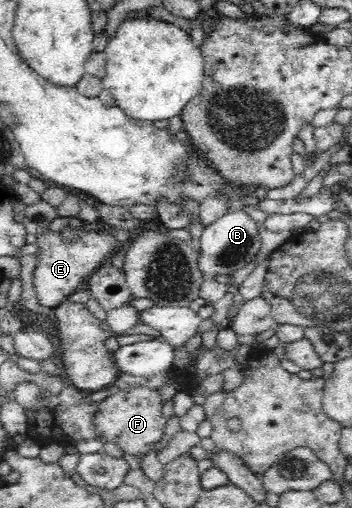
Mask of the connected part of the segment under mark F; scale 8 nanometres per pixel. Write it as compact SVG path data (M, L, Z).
M133 386L127 390L110 389L108 396L101 402L101 410L95 412L95 427L102 432L103 442L117 444L121 451L135 455L149 456L165 434L167 419L161 414L163 403L158 390L146 386Z

